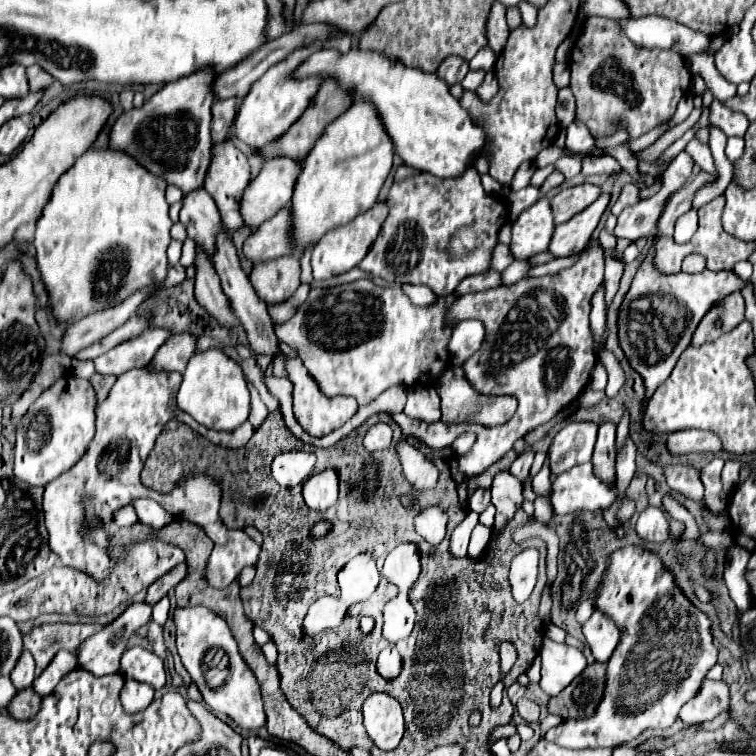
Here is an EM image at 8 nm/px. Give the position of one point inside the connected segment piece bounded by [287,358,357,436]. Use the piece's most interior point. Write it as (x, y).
(319, 416)

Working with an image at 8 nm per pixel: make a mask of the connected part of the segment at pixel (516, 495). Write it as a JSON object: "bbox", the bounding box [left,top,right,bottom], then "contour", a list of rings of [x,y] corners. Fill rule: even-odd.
{"bbox":[491,472,523,530],"contour":[[[501,472],[493,478],[493,486],[491,486],[491,496],[493,496],[493,506],[497,508],[495,514],[495,530],[503,528],[515,514],[515,510],[521,506],[523,502],[523,486],[521,482],[507,472]]]}

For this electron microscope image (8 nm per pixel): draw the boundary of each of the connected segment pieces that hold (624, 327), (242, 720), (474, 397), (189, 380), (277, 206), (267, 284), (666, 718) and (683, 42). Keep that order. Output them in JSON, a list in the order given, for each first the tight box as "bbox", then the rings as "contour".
[{"bbox":[619,250,747,410],"contour":[[[649,250],[619,310],[619,344],[625,350],[625,356],[632,368],[641,374],[646,388],[643,410],[646,409],[655,388],[669,378],[679,354],[691,344],[693,332],[697,330],[701,318],[711,310],[711,306],[715,306],[729,294],[741,292],[745,284],[747,282],[743,282],[733,272],[729,274],[705,270],[701,274],[661,274],[653,268]]]},{"bbox":[175,606,265,730],"contour":[[[203,606],[177,608],[175,624],[177,624],[177,652],[181,656],[185,670],[191,674],[191,680],[203,694],[205,704],[215,712],[227,714],[243,730],[257,730],[265,726],[265,712],[259,686],[251,670],[247,670],[243,658],[239,658],[237,642],[231,636],[229,626],[215,612]]]},{"bbox":[435,366,517,426],"contour":[[[447,366],[443,374],[435,382],[435,390],[441,398],[441,420],[449,424],[481,424],[481,426],[501,426],[505,424],[517,410],[515,398],[487,398],[483,394],[475,394],[467,380],[463,378],[461,368]]]},{"bbox":[177,350,251,430],"contour":[[[221,350],[197,352],[183,372],[183,382],[177,392],[177,406],[207,428],[235,430],[249,418],[251,412],[249,388],[241,366]]]},{"bbox":[241,156,303,228],"contour":[[[285,156],[271,158],[263,164],[259,176],[255,180],[251,180],[251,184],[247,186],[247,190],[243,194],[243,202],[241,202],[241,214],[249,228],[259,228],[267,218],[273,218],[283,206],[287,206],[291,202],[293,188],[301,174],[301,168],[303,168],[303,160],[297,162],[297,160],[285,158]]]},{"bbox":[249,256,299,304],"contour":[[[287,256],[253,264],[249,282],[259,298],[263,298],[267,304],[275,304],[291,298],[299,286],[299,274],[299,258]]]},{"bbox":[543,546,717,750],"contour":[[[625,546],[615,550],[603,574],[601,588],[597,588],[595,606],[599,606],[599,610],[605,610],[611,618],[615,618],[615,624],[621,628],[621,640],[615,648],[615,654],[609,660],[607,690],[597,712],[591,718],[583,720],[563,720],[563,724],[549,728],[545,732],[543,740],[555,742],[563,748],[613,750],[635,740],[647,728],[669,728],[677,720],[681,706],[697,694],[701,682],[705,680],[705,674],[717,662],[717,648],[713,646],[711,622],[707,622],[707,614],[701,612],[697,606],[693,608],[693,604],[685,598],[683,590],[675,584],[673,574],[651,550],[645,550],[641,546]]]},{"bbox":[621,16,711,56],"contour":[[[643,16],[621,22],[625,34],[643,48],[665,48],[675,50],[683,56],[707,52],[711,38],[707,34],[695,32],[675,20],[661,16]]]}]

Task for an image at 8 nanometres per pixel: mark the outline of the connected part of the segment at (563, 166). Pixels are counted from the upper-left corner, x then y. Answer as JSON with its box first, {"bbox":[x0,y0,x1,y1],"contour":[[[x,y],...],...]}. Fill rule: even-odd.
{"bbox":[557,156,581,178],"contour":[[[561,156],[557,160],[557,170],[565,174],[565,178],[573,178],[581,172],[581,160],[571,158],[571,156]]]}

